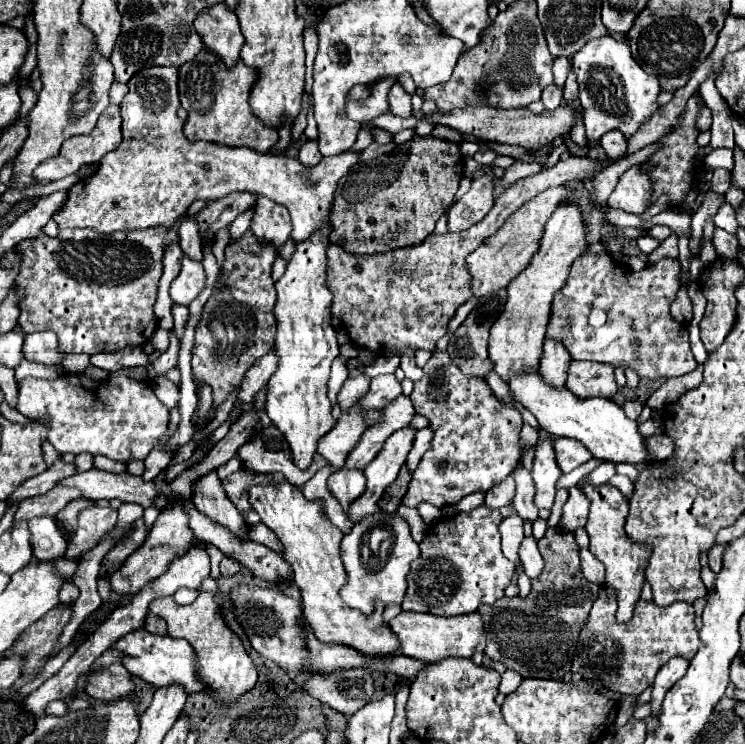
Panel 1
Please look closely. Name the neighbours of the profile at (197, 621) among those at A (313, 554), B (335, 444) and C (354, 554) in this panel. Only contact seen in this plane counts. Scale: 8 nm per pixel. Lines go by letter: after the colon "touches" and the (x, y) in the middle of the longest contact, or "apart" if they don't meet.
A: apart
B: apart
C: apart

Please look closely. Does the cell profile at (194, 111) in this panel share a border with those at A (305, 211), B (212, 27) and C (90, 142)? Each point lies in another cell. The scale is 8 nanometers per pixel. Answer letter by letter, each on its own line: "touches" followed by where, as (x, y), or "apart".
A: touches (222, 144)
B: touches (220, 59)
C: apart

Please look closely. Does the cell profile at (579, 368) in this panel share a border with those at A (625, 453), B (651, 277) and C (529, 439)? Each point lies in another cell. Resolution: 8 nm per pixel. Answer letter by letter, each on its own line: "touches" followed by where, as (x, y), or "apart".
A: touches (586, 397)
B: touches (593, 362)
C: apart

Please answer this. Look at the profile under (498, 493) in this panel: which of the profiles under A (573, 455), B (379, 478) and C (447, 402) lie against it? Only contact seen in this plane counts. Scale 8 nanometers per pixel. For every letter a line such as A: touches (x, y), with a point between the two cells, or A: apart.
A: apart
B: apart
C: touches (497, 484)

